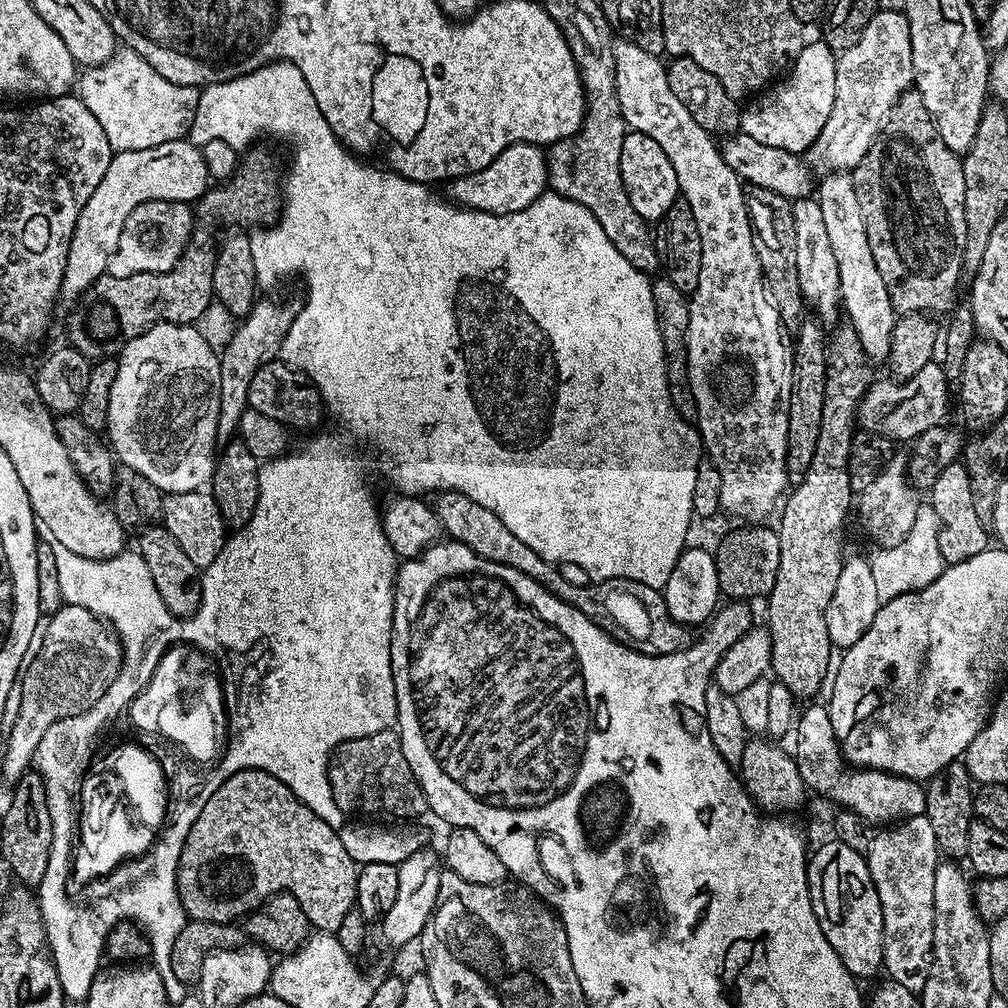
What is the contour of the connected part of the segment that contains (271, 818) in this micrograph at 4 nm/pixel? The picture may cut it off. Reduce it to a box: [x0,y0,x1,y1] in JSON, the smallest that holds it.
[177,769,358,934]

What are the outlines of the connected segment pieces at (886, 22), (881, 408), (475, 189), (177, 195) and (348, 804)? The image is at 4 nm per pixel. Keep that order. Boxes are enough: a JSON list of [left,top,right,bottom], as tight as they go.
[[806,10,913,174],[858,363,949,442],[450,144,548,216],[60,139,210,302],[328,730,429,822]]

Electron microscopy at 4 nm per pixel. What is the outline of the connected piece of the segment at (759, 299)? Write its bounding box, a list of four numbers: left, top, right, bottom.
[612,39,792,522]

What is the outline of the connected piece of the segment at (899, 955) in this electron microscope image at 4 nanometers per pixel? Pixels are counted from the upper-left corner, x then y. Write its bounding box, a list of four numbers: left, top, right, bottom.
[866,815,942,994]

